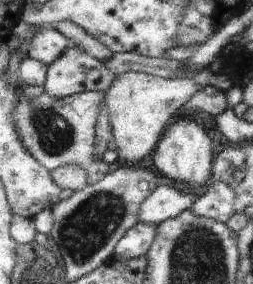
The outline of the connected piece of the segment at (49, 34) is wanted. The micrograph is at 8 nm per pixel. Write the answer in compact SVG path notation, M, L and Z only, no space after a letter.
M41 25L38 37L32 39L28 56L50 67L72 46L74 46L74 41L57 31L54 25Z

